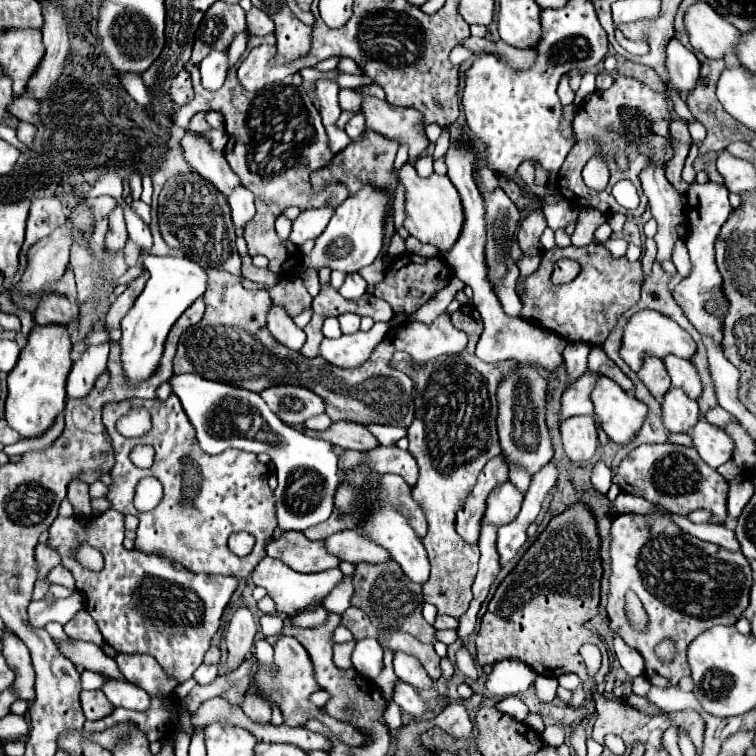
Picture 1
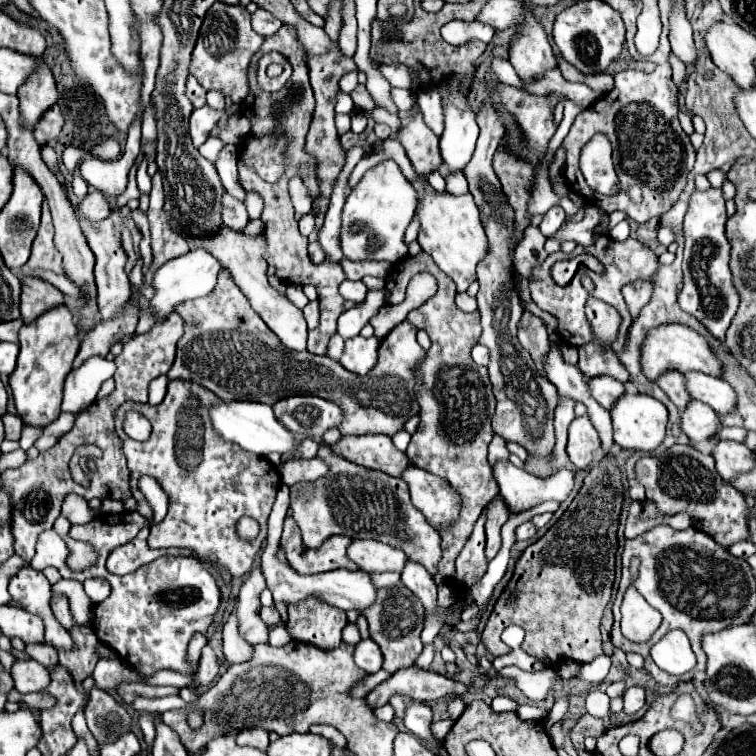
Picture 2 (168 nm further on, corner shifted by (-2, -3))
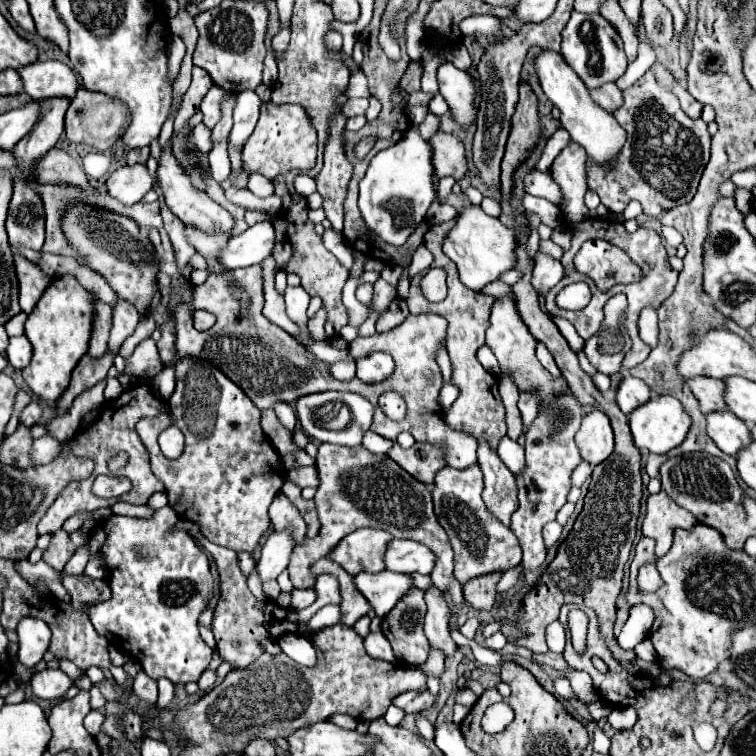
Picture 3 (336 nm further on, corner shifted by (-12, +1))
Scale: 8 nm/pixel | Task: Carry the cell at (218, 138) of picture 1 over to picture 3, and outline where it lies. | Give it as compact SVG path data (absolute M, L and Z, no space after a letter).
M200 124L200 126L196 126L194 132L196 132L196 134L194 134L194 142L196 142L198 150L210 152L210 150L212 150L212 144L210 144L210 130L208 130L204 124Z

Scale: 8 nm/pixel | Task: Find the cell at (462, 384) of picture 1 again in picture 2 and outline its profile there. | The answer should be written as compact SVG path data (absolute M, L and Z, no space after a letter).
M420 252L418 256L414 258L408 256L402 262L396 262L392 266L390 276L386 278L386 304L400 304L404 300L404 290L408 280L420 272L434 274L434 278L438 280L438 292L422 308L412 310L408 314L408 320L416 328L424 328L430 334L434 342L434 350L428 350L426 358L418 366L420 386L416 394L420 404L420 424L406 448L406 456L414 466L430 474L436 474L438 478L454 486L454 490L458 490L458 496L462 500L458 518L446 528L438 528L438 534L442 538L442 558L434 574L436 586L448 584L460 598L468 588L460 586L460 582L456 580L454 560L460 554L462 546L466 544L466 538L470 536L470 530L478 514L482 514L484 506L498 494L498 484L494 482L490 464L486 460L488 444L494 438L490 420L494 416L496 402L492 396L492 382L488 376L488 368L478 366L470 356L472 346L478 342L482 334L480 313L476 310L469 314L456 308L454 280L446 276L430 256Z

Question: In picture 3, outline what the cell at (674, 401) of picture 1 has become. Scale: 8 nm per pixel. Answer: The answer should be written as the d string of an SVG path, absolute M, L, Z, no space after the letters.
M730 410L708 414L708 436L730 456L736 456L744 446L754 442L748 426Z

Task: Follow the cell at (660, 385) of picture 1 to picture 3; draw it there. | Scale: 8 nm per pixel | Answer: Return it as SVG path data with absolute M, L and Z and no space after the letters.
M690 378L688 386L692 386L692 392L696 394L696 398L700 398L700 410L704 410L706 414L716 410L726 410L726 402L724 402L726 386L722 380Z

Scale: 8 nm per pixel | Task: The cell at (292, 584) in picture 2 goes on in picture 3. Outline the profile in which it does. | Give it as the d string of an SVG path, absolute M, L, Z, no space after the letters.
M388 570L358 574L354 576L354 582L380 618L386 616L414 588L410 574L396 574Z

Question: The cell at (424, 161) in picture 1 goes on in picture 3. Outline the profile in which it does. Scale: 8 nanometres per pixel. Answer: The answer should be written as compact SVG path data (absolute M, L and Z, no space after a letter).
M442 178L440 182L438 182L437 186L437 196L436 200L438 202L442 202L442 200L446 200L448 196L450 196L452 192L452 186L454 186L454 178Z

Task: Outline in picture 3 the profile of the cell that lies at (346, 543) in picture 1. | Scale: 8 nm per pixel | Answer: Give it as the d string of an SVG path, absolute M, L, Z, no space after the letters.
M392 540L386 552L386 570L392 572L418 572L430 574L434 568L436 556L434 552L420 542L414 540Z

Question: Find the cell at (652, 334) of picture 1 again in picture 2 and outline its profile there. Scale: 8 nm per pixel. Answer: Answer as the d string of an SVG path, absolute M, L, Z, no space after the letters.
M662 324L656 328L650 328L646 332L646 338L642 342L642 350L640 350L640 368L644 372L646 378L654 380L658 378L658 374L662 370L678 370L678 372L686 372L686 370L698 370L710 376L720 376L722 374L722 366L716 360L716 356L710 352L710 346L706 344L706 340L694 332L688 326L682 324Z

